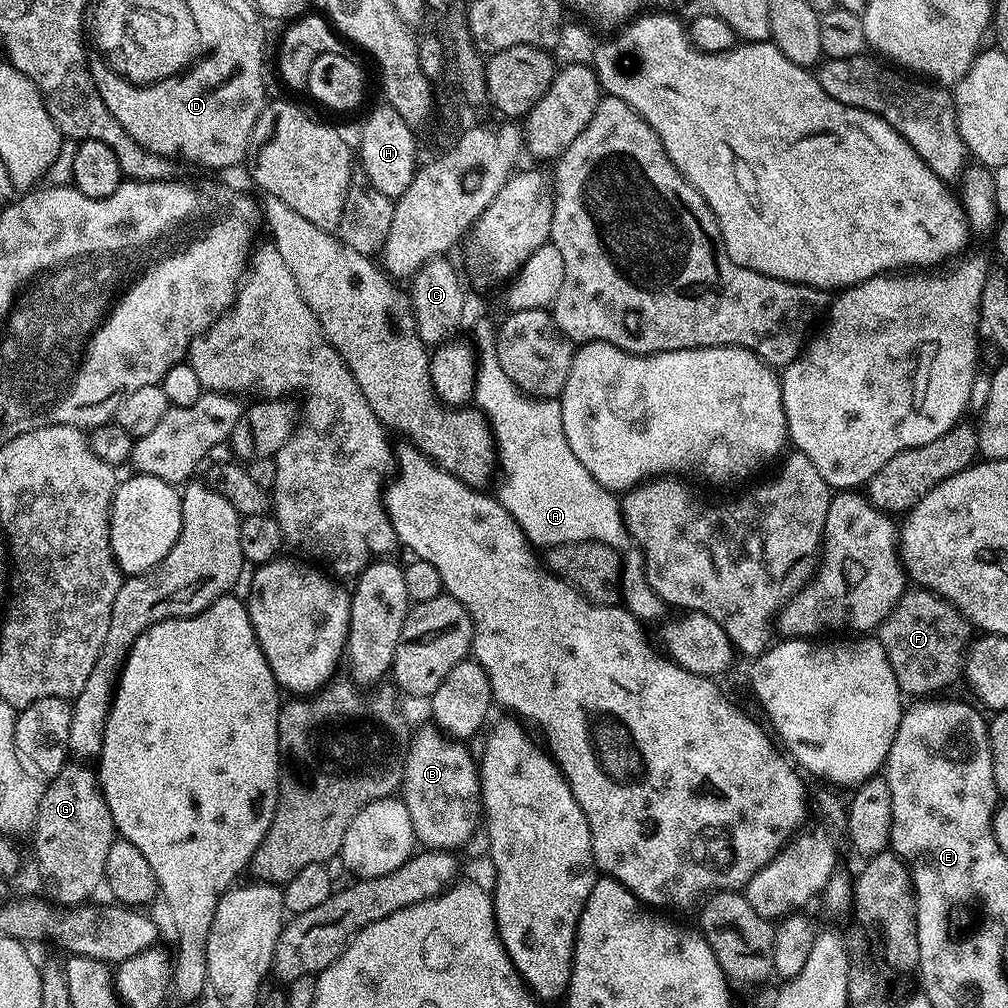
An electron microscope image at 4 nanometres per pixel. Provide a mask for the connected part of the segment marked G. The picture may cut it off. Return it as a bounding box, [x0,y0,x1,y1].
[30,762,118,906]

